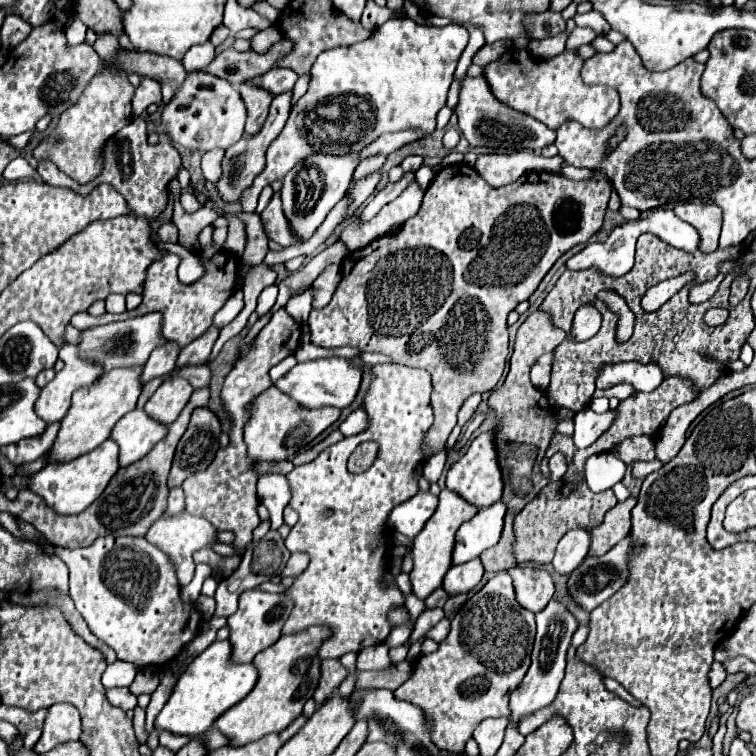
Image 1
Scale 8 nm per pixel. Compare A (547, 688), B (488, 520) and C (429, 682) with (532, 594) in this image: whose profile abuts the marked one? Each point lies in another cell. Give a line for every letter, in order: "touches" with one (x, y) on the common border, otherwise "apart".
A: touches (545, 606)
B: apart
C: touches (515, 596)

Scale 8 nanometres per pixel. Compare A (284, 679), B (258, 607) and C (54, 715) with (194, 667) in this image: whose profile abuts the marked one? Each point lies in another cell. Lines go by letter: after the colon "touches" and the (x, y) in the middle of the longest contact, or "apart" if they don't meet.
A: touches (244, 697)
B: touches (230, 653)
C: apart

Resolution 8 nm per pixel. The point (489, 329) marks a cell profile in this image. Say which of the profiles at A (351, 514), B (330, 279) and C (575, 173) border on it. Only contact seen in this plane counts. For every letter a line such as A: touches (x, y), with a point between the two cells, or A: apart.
A: touches (431, 398)
B: touches (333, 292)
C: touches (577, 180)

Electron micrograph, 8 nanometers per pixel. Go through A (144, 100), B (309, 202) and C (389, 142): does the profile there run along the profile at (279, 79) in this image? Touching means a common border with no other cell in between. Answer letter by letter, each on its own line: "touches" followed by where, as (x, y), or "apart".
A: apart
B: apart
C: apart

